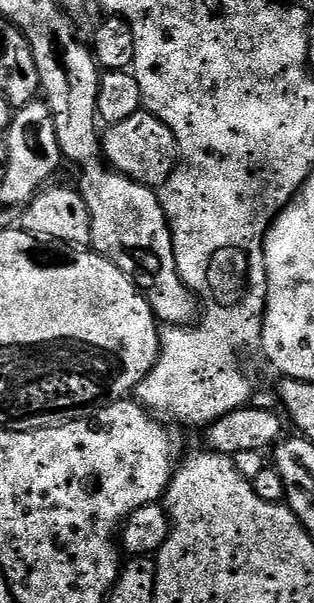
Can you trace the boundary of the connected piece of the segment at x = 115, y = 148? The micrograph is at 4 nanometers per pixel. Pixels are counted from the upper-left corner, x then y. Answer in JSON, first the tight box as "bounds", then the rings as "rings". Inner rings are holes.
{"bounds":[102,108,178,188],"rings":[[[141,108],[130,120],[122,124],[108,126],[102,134],[102,153],[104,161],[118,174],[125,174],[143,186],[159,188],[167,182],[178,165],[176,137],[170,128],[158,116],[149,114]]]}

